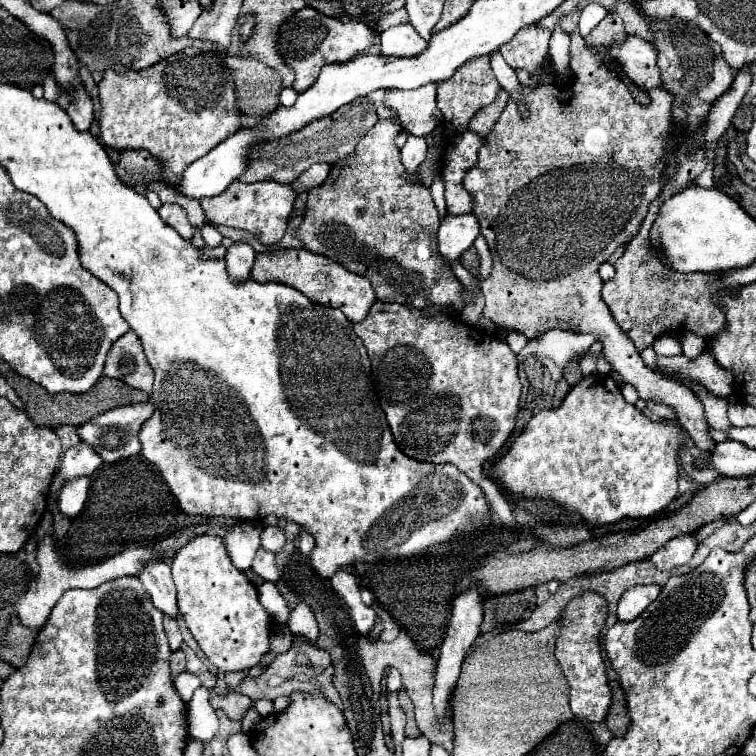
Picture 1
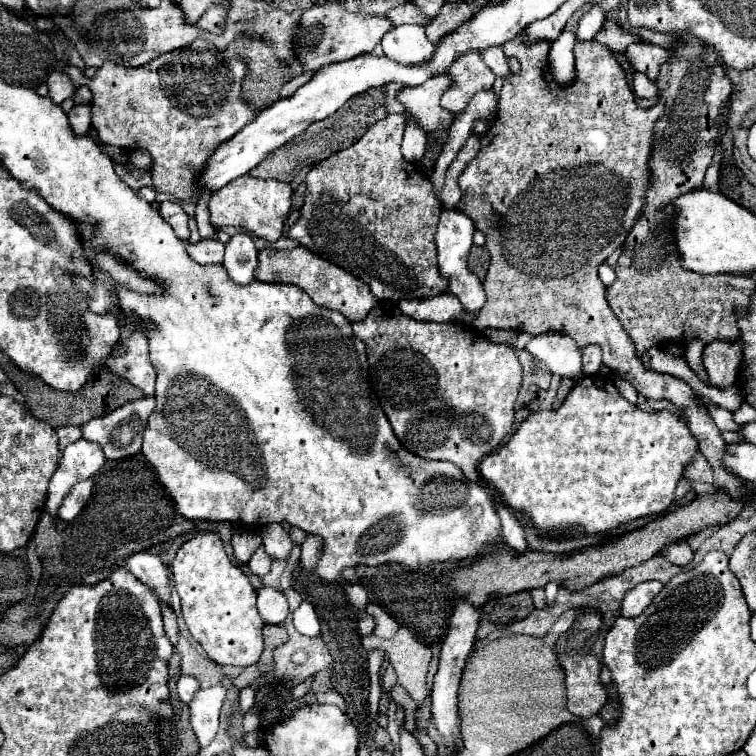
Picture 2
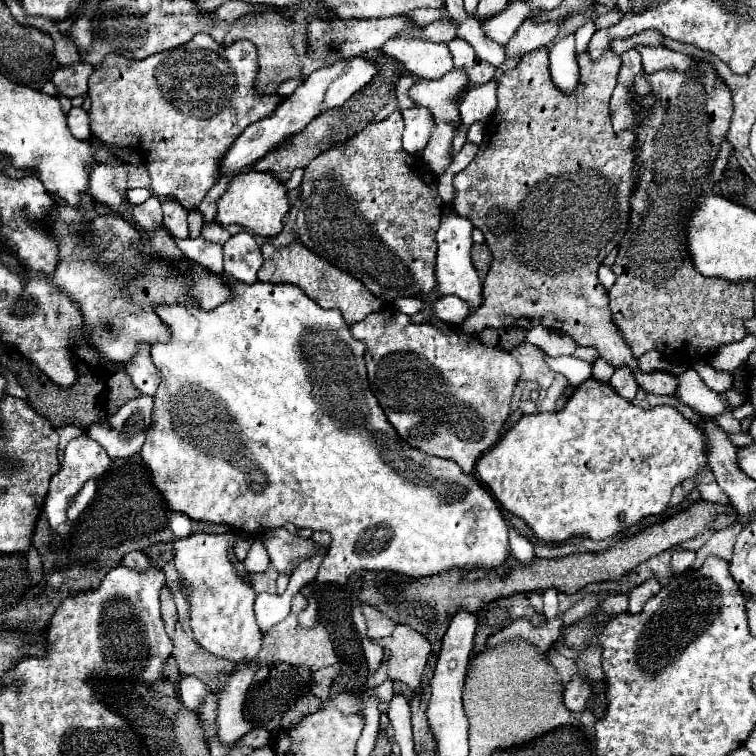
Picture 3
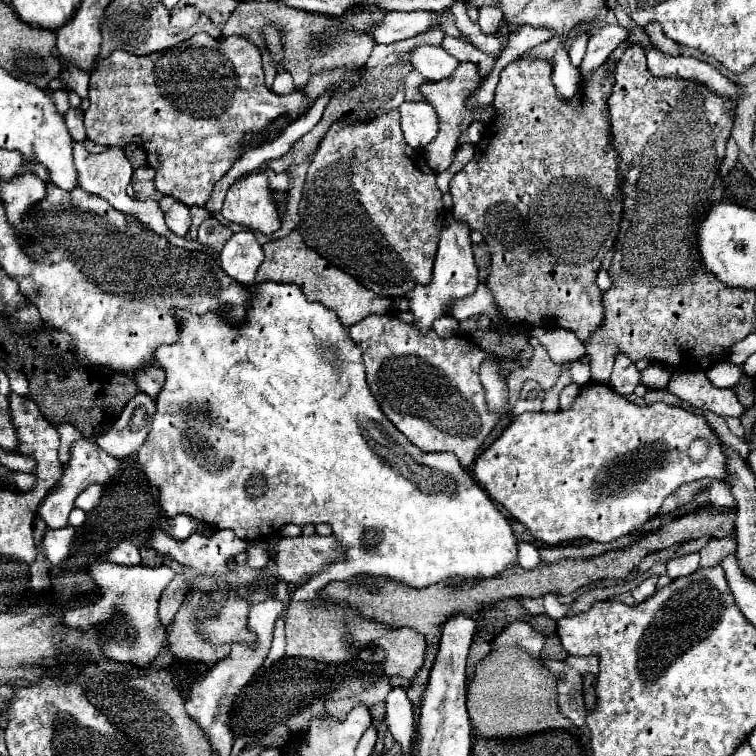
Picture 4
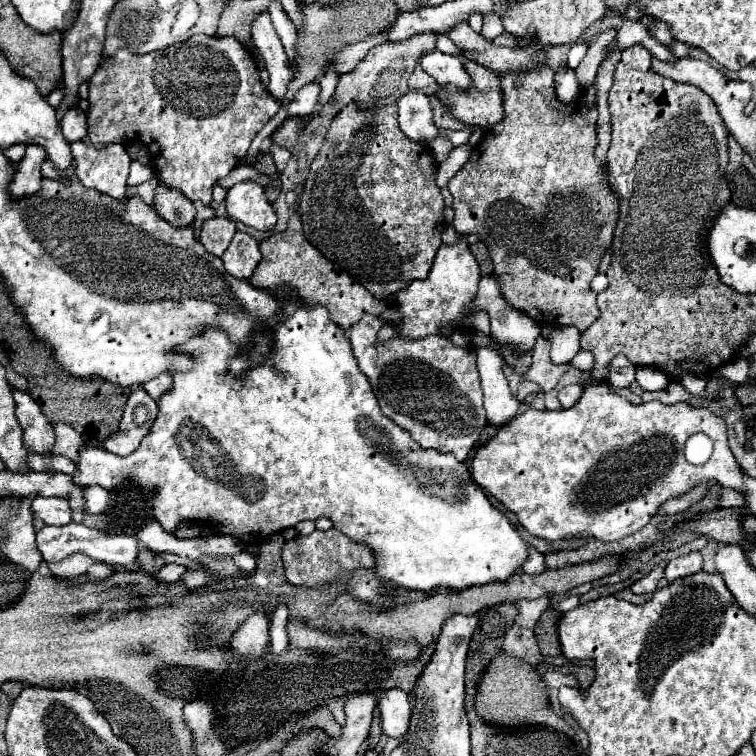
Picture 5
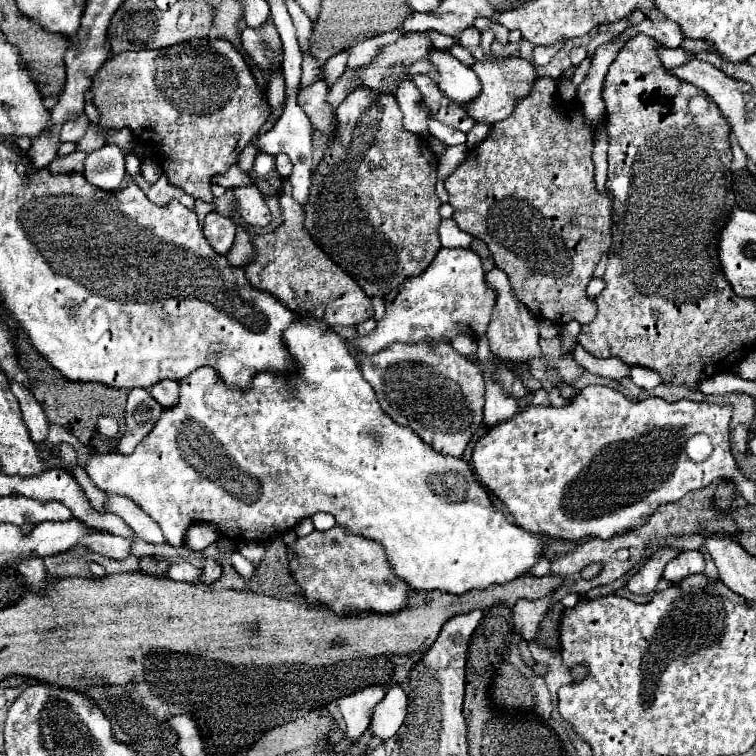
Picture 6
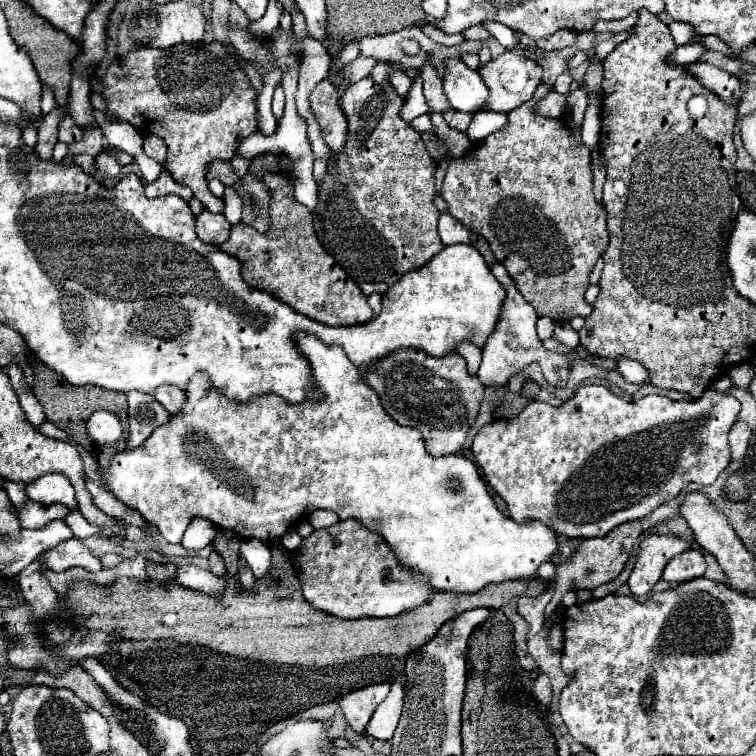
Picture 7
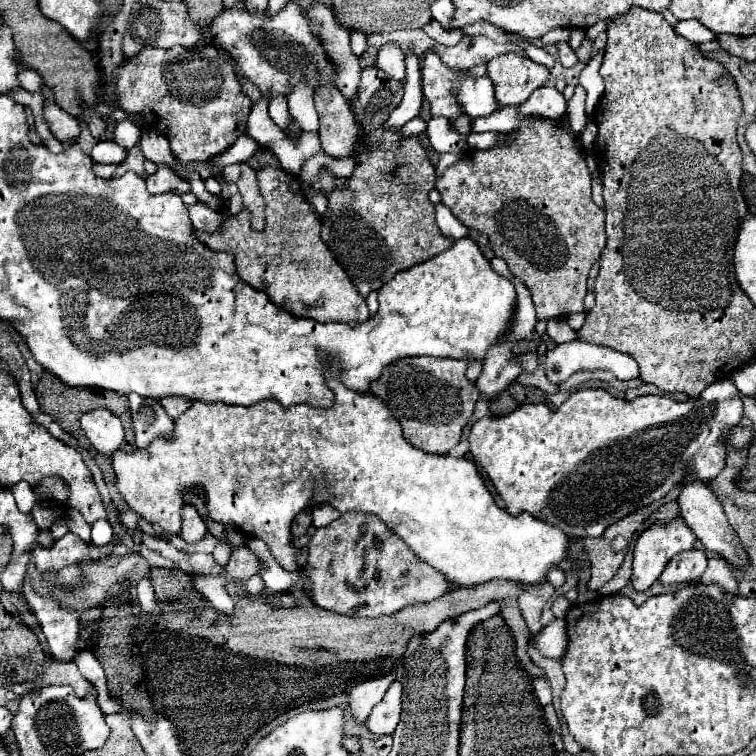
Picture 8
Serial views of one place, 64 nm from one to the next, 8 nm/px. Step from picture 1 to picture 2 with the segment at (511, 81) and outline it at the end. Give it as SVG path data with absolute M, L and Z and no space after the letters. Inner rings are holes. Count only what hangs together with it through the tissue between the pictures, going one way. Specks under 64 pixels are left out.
M494 48L494 50L482 50L482 60L492 68L492 72L494 74L498 74L498 76L502 76L502 78L506 78L508 74L510 74L510 70L508 70L508 66L506 66L506 58L504 58L504 52L502 52L502 48Z

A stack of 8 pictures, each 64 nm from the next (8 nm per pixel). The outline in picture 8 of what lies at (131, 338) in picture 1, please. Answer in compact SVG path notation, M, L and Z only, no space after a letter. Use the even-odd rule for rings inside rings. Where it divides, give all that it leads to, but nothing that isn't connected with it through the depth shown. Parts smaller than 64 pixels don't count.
M164 398L164 400L160 400L160 404L172 420L178 420L184 414L184 410L188 408L188 400L184 400L184 398Z

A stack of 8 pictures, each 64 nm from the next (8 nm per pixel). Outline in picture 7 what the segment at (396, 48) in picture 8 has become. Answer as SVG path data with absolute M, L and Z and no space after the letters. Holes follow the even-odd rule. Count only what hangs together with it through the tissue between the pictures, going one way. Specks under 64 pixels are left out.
M394 70L394 74L390 74L390 82L392 82L392 86L396 88L396 92L404 98L406 94L408 94L408 90L410 90L410 76L406 74L406 70Z

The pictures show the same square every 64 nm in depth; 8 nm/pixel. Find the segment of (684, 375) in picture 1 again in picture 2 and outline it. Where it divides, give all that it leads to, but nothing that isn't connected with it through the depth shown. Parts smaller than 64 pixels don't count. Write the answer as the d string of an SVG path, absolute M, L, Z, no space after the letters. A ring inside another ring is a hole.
M712 342L706 346L702 362L708 370L710 382L718 388L734 384L736 372L744 356L744 342Z

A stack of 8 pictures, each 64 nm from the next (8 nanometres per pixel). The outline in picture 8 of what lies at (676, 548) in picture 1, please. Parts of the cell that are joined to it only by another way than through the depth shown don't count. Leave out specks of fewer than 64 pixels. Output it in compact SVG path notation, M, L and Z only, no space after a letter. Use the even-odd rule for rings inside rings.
M692 548L686 552L676 554L668 566L664 568L660 582L664 586L676 586L676 584L690 584L690 582L698 582L700 576L706 570L706 552Z

